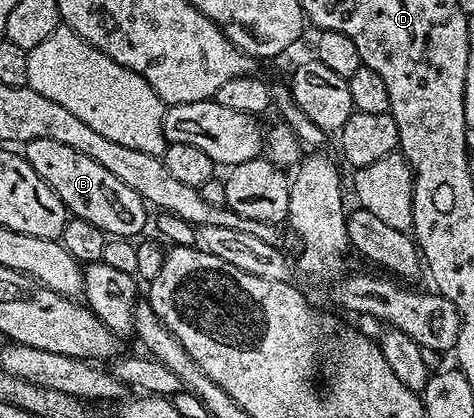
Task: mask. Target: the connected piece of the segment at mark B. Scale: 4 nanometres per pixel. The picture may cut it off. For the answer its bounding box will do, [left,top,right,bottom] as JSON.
[24,137,148,237]

